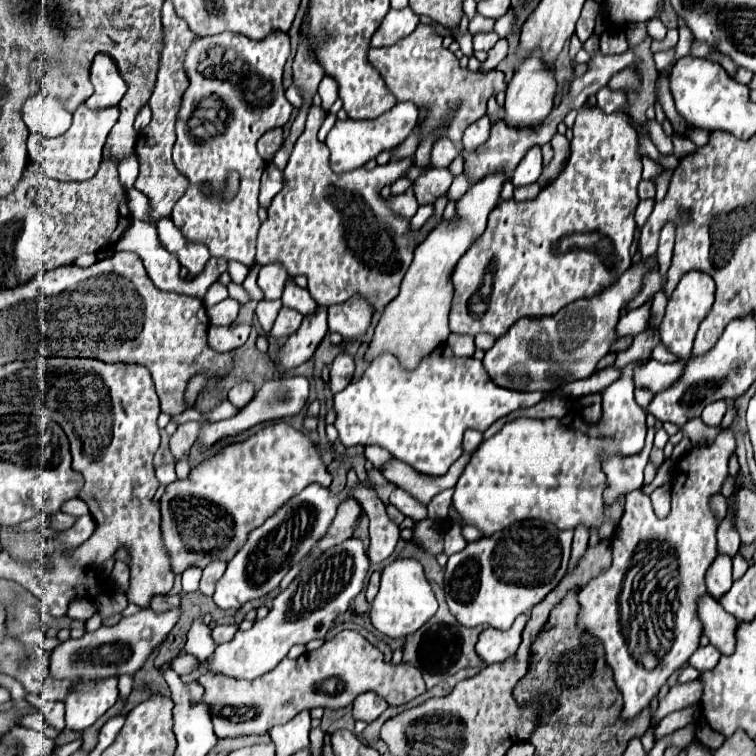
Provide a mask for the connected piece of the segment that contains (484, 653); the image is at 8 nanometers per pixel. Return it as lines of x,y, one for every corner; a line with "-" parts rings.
520,615
520,619
514,621
514,625
508,631
496,631
496,629
484,629
480,633
480,639
476,643
478,657
486,663
500,663
508,657
512,657
520,645
520,633
524,629
528,615

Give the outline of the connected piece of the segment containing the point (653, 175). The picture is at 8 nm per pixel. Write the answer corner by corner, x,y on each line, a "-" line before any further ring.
649,157
642,158
643,171
642,171
642,179
643,180
655,180
657,177
661,175
664,171
664,168
656,163
656,161
652,161

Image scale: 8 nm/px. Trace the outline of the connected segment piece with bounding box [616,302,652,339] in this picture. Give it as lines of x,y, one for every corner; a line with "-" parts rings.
647,302
642,307
621,315
616,327
617,338
627,335
634,338
643,332
648,326
651,305
651,302

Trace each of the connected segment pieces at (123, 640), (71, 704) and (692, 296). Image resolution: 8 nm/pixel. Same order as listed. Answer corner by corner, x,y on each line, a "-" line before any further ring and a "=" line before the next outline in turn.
148,607
130,617
122,617
120,623
114,627
100,627
96,633
86,633
82,639
68,639
52,651
52,671
54,673
62,671
62,677
72,675
74,679
80,679
80,675
92,677
134,675
142,669
152,651
166,641
168,633
178,623
178,617
180,617
178,607
172,607
164,613
154,613
=
114,677
106,679
92,691
92,695
72,695
66,705
66,727
68,731
84,733
94,725
114,703
118,701
118,681
=
690,271
688,275
682,277
676,291
672,293
672,299
666,305
666,315
659,326
661,343
668,351
672,351
684,361
690,359
698,325
704,319
704,315
710,311
712,303
714,303
714,281
710,275
704,275
702,271

